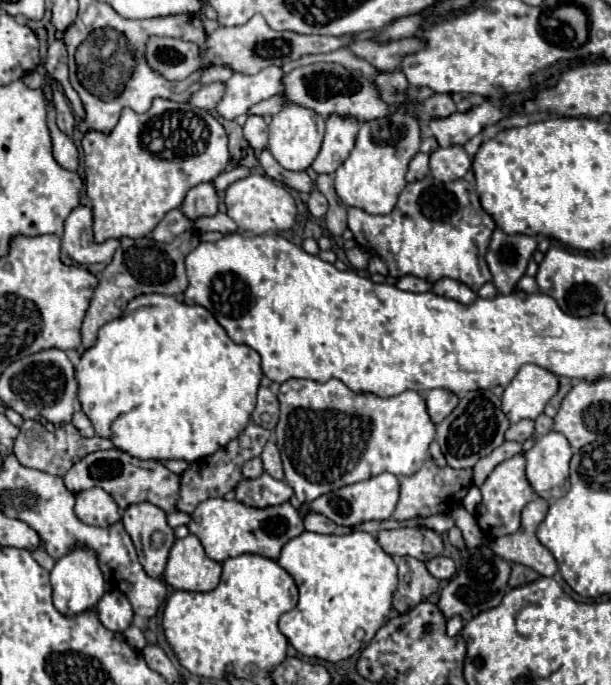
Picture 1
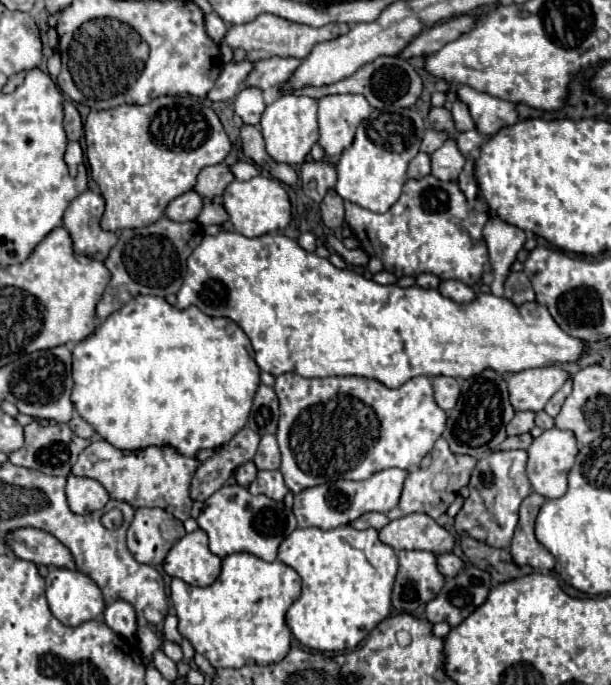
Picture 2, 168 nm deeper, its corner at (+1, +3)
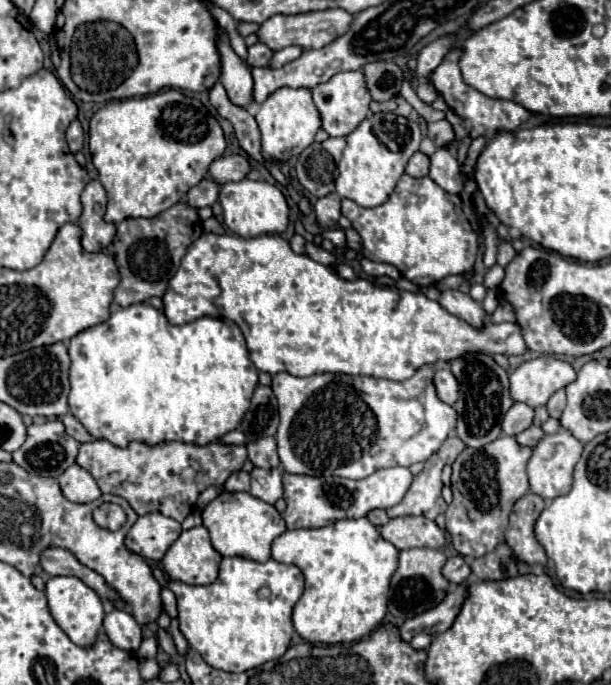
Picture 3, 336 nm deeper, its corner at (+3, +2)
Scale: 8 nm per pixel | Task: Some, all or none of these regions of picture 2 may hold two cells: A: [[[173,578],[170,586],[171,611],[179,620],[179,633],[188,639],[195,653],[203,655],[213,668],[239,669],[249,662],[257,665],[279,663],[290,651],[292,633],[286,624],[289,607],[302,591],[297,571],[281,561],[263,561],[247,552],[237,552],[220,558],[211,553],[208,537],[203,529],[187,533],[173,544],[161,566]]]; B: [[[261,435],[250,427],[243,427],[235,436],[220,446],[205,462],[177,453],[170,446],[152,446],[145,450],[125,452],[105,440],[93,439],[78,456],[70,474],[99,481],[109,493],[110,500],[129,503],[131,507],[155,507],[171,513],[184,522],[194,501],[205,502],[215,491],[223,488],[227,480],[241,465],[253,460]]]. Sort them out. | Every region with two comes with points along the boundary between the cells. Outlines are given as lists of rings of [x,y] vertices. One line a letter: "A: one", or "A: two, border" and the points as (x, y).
A: two, border (222, 558), (220, 572), (206, 586), (197, 586), (189, 584), (181, 578), (173, 578)
B: two, border (200, 462), (192, 474), (189, 485), (189, 497), (193, 502)

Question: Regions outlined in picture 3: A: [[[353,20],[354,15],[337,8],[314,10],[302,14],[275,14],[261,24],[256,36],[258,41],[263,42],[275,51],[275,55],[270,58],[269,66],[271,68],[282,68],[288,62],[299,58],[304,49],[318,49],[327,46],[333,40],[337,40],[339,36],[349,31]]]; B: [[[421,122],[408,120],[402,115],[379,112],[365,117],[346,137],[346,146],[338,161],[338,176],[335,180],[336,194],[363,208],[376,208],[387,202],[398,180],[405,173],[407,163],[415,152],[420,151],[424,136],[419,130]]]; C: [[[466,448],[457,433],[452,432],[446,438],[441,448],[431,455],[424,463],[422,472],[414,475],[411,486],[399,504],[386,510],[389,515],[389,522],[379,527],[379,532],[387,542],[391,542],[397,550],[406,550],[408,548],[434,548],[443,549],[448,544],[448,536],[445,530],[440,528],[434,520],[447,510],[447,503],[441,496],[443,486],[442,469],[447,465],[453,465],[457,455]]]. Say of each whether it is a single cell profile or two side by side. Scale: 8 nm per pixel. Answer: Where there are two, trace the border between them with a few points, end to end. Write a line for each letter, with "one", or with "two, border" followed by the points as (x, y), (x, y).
A: two, border (303, 49), (299, 45), (287, 45), (275, 51)
B: one
C: two, border (390, 519), (400, 515), (424, 515), (433, 520)

